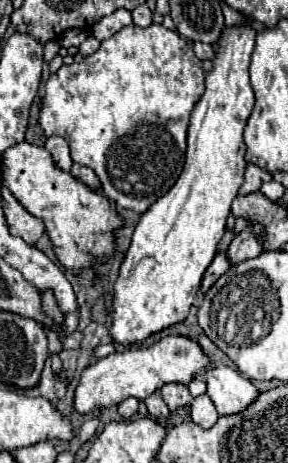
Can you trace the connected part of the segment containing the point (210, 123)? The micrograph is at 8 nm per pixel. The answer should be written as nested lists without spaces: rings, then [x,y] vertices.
[[[249,24],[227,28],[221,34],[217,56],[213,60],[213,72],[207,74],[205,94],[195,104],[187,134],[187,158],[181,176],[173,188],[161,196],[139,220],[133,232],[131,246],[125,254],[125,260],[119,270],[113,294],[113,328],[111,336],[117,344],[135,344],[149,338],[153,332],[161,332],[171,324],[185,320],[191,304],[197,298],[203,272],[211,264],[217,252],[217,242],[225,232],[225,220],[231,212],[231,202],[237,196],[237,190],[243,184],[245,172],[245,144],[243,128],[253,108],[253,90],[249,84],[249,60],[255,46],[255,30]]]

